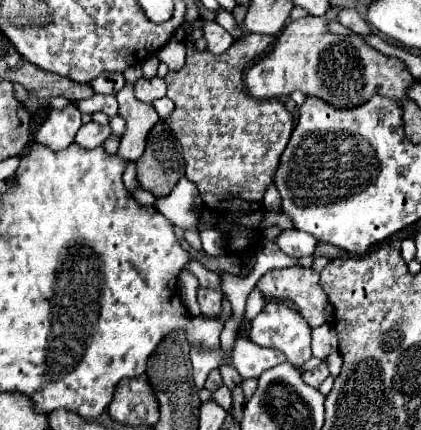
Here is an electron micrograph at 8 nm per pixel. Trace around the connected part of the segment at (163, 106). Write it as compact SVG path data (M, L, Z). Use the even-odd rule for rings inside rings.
M162 97L162 99L158 99L158 101L152 103L152 105L154 105L154 109L158 111L158 115L160 115L162 119L168 119L170 113L174 111L174 103L172 103L168 97Z

